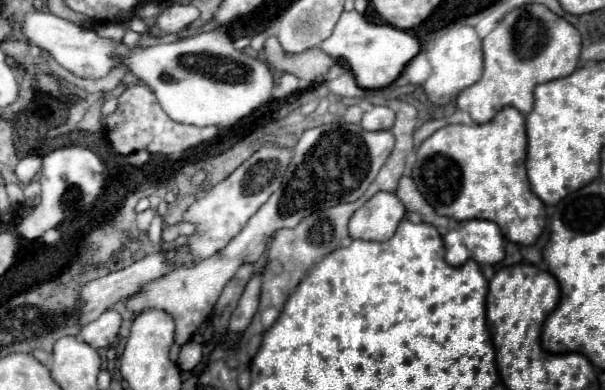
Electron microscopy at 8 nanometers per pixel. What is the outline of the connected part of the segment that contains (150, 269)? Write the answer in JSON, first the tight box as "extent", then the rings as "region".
{"extent":[80,247,196,325],"region":[[[178,247],[176,255],[172,259],[168,259],[168,253],[166,251],[158,251],[158,253],[152,253],[136,263],[132,263],[130,267],[126,269],[120,269],[120,271],[112,271],[108,273],[106,277],[100,277],[100,279],[94,279],[90,283],[84,285],[82,289],[82,295],[80,295],[80,301],[82,301],[82,311],[80,311],[80,325],[86,325],[90,321],[94,321],[96,317],[100,317],[104,311],[112,309],[118,301],[122,299],[128,299],[132,295],[136,295],[144,285],[172,273],[172,269],[178,269],[178,267],[192,267],[196,265],[196,259],[192,257],[192,251],[188,247]]]}

